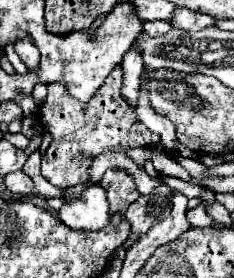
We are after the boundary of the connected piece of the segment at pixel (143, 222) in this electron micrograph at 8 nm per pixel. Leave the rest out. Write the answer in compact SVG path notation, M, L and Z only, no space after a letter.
M146 162L144 170L154 180L158 180L158 186L150 194L140 196L136 202L132 202L124 214L130 224L130 236L138 234L138 238L144 238L144 232L162 222L172 212L172 188L164 182L160 172L150 162Z

